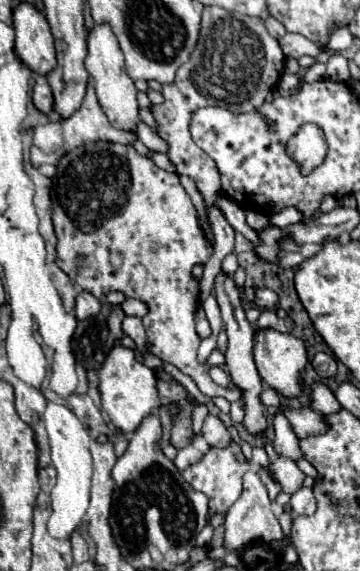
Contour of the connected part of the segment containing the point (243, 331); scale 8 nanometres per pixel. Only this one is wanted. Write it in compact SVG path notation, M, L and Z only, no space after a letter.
M218 273L216 277L216 285L214 285L214 293L218 299L218 305L222 309L222 319L226 321L226 333L228 333L228 351L226 351L226 367L230 373L232 383L242 391L242 401L244 401L244 427L248 433L264 437L264 431L268 429L268 421L266 421L266 413L264 413L264 405L260 401L260 393L264 391L262 379L258 375L254 357L252 357L252 349L254 349L254 329L252 325L246 321L244 317L244 309L240 303L240 293L234 285L234 281L222 273Z

